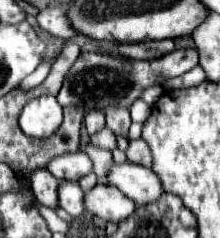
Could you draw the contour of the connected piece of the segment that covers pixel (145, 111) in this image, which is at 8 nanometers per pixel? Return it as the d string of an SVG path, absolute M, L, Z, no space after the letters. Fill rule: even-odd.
M135 101L135 105L131 107L131 119L137 121L137 123L145 123L145 119L149 117L151 113L151 105L147 105L145 101Z

